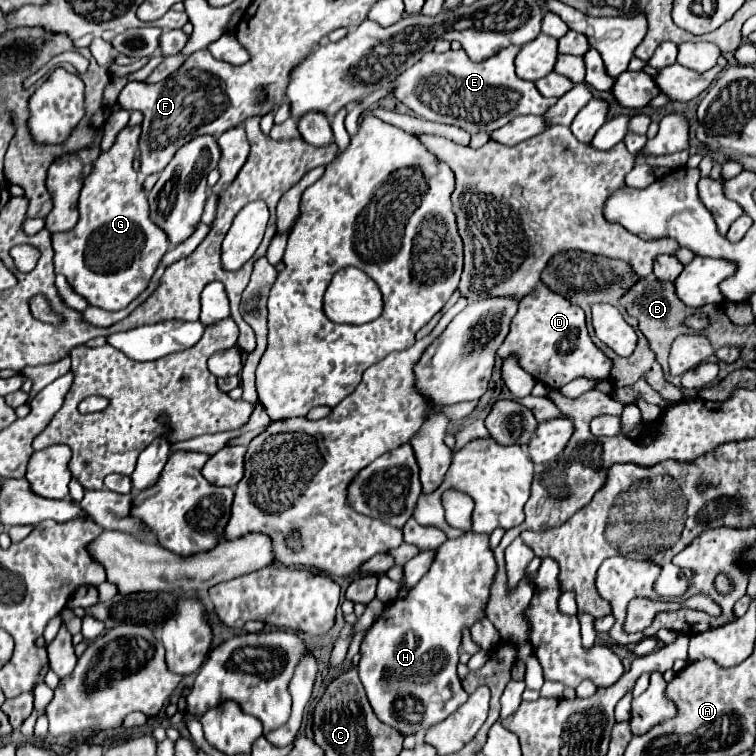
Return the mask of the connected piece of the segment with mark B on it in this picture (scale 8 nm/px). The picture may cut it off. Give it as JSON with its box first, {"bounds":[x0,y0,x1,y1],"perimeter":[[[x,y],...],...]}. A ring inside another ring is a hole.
{"bounds":[621,276,699,386],"perimeter":[[[655,276],[649,278],[641,278],[639,282],[635,282],[623,296],[621,296],[621,304],[625,306],[625,310],[637,318],[637,322],[641,324],[641,332],[647,336],[651,348],[657,354],[657,362],[663,368],[663,376],[667,382],[671,382],[673,386],[681,386],[681,376],[669,376],[669,366],[667,366],[667,356],[669,356],[669,348],[673,344],[673,340],[681,334],[693,334],[691,328],[685,328],[681,322],[685,316],[699,312],[693,308],[683,306],[683,302],[679,302],[673,282],[661,282]]]}

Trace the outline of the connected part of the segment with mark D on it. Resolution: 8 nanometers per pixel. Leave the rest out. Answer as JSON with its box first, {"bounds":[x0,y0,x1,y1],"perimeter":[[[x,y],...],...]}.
{"bounds":[497,284,611,390],"perimeter":[[[537,284],[537,288],[531,294],[525,294],[519,300],[519,310],[517,310],[517,314],[511,320],[511,330],[509,330],[505,342],[499,346],[497,356],[501,360],[507,360],[507,358],[515,356],[519,366],[525,372],[529,372],[535,380],[543,382],[547,388],[553,388],[553,390],[563,388],[567,382],[575,380],[577,376],[609,378],[609,370],[611,370],[611,360],[591,342],[591,338],[587,334],[583,310],[579,306],[571,304],[561,294],[555,294],[553,290],[549,290],[545,284]]]}

